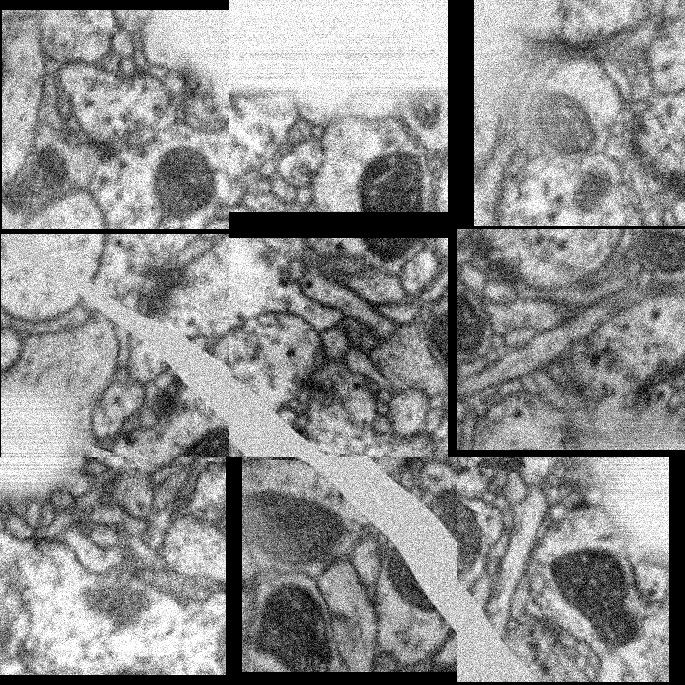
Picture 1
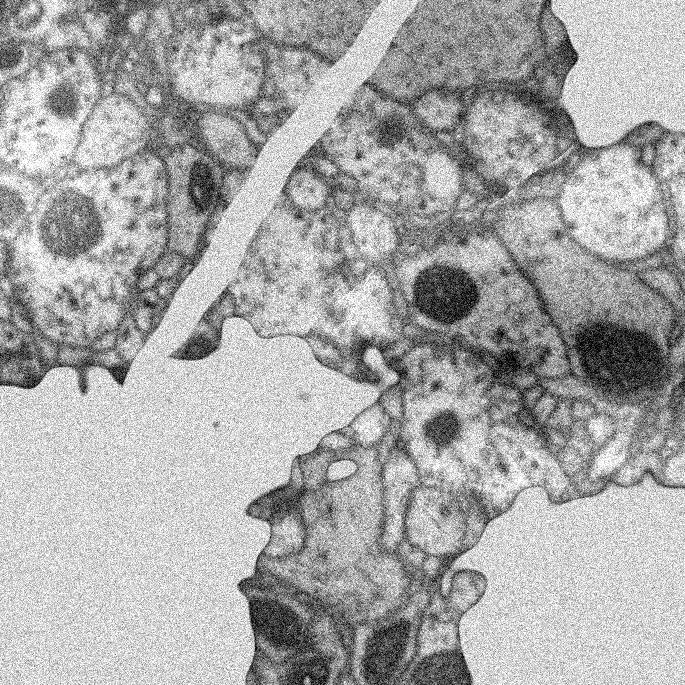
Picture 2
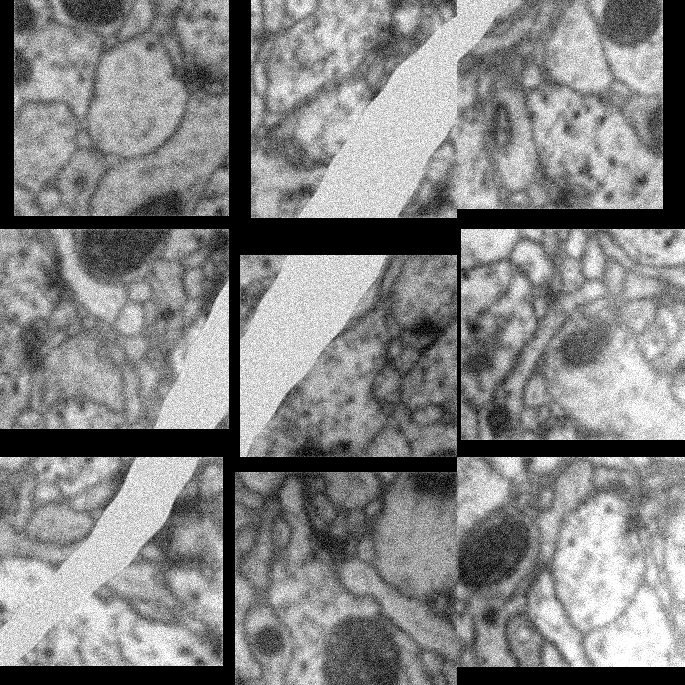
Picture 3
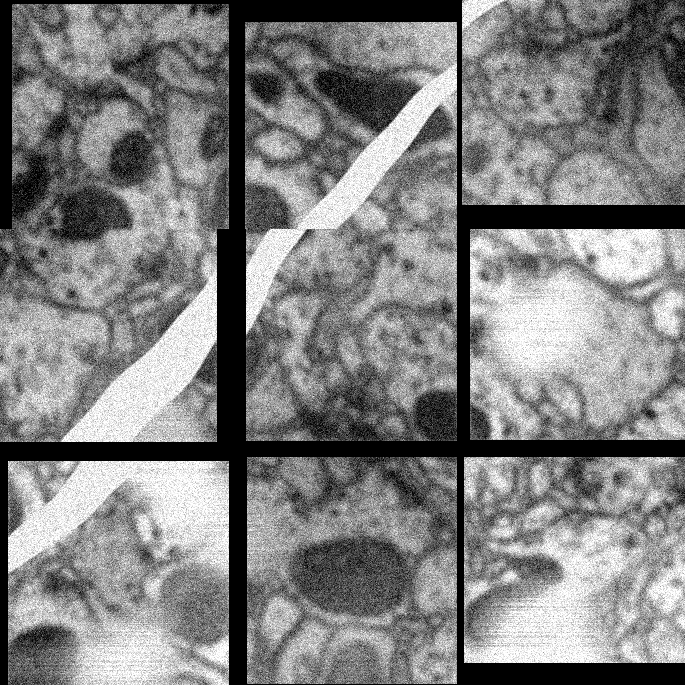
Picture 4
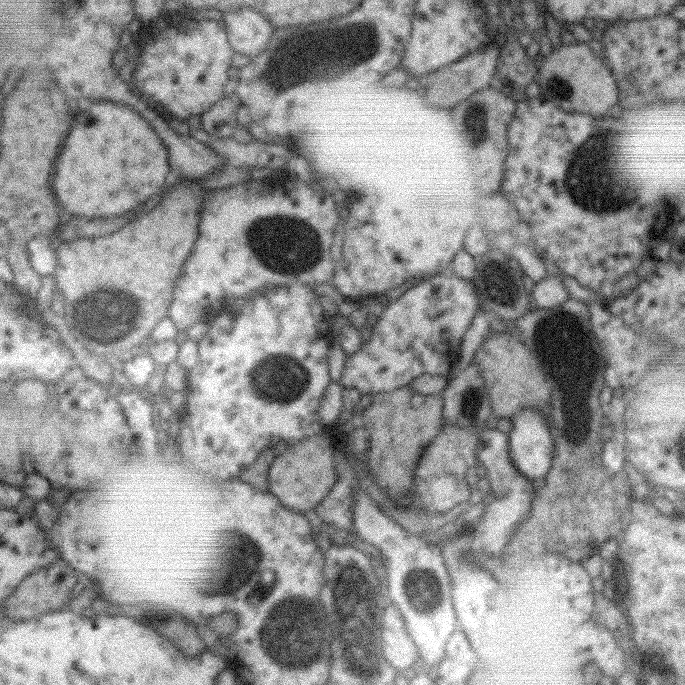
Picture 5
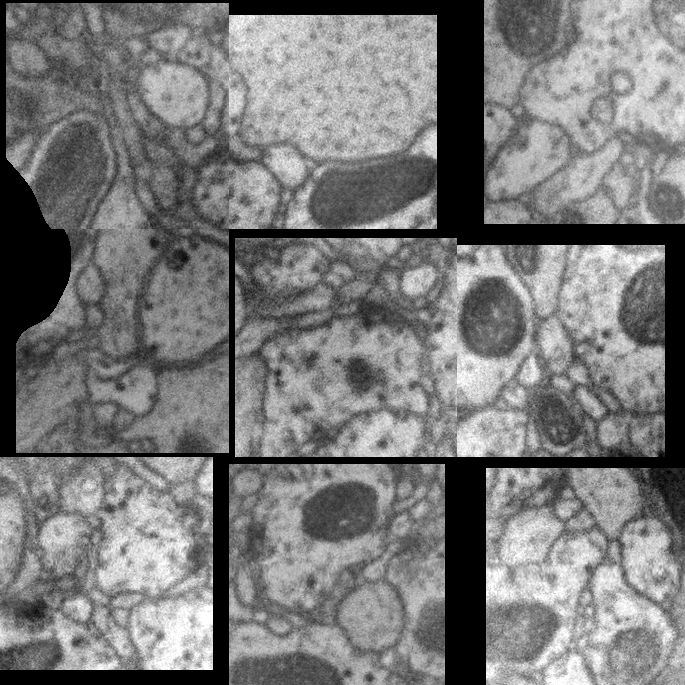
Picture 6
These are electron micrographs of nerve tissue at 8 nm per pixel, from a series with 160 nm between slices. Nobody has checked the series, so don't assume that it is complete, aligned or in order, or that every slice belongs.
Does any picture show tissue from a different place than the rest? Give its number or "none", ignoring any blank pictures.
none

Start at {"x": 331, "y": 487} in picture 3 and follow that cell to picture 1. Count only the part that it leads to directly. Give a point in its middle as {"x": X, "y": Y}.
{"x": 192, "y": 547}

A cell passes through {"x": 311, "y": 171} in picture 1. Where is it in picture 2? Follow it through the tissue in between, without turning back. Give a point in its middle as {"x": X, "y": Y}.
{"x": 374, "y": 236}

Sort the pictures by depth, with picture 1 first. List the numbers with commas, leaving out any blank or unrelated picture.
1, 4, 6, 5, 2, 3

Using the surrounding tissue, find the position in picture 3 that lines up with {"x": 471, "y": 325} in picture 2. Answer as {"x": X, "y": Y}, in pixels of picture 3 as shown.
{"x": 260, "y": 262}

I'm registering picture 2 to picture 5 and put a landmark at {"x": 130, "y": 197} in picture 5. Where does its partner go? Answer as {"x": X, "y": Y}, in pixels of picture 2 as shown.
{"x": 599, "y": 250}

